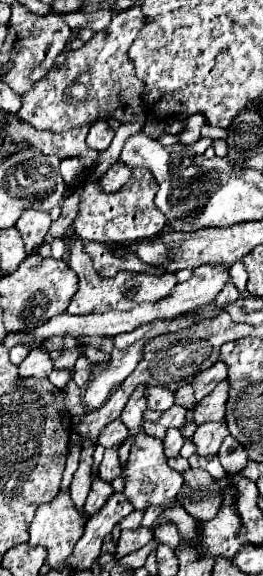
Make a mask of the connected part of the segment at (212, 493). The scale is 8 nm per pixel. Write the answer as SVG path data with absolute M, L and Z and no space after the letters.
M189 469L183 473L183 487L175 497L175 503L181 505L189 515L199 521L213 519L221 505L221 487L219 483L201 469Z

